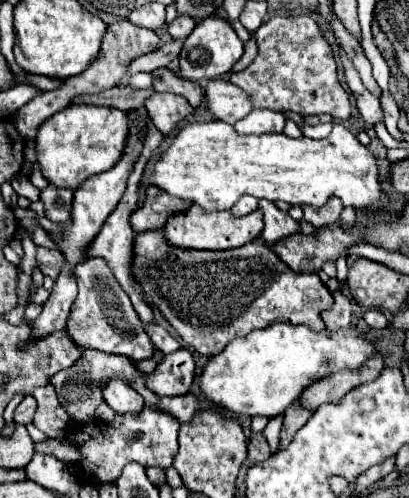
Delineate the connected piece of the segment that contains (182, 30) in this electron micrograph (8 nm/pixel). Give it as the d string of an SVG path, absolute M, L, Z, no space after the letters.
M176 16L176 20L168 24L168 34L170 34L172 38L184 40L184 38L188 38L188 34L194 30L194 26L196 26L196 20L194 20L194 18Z

